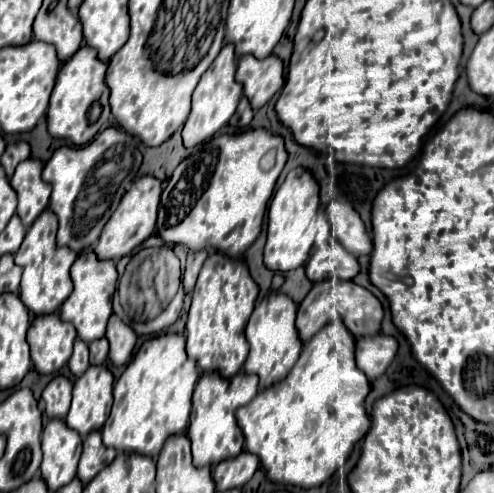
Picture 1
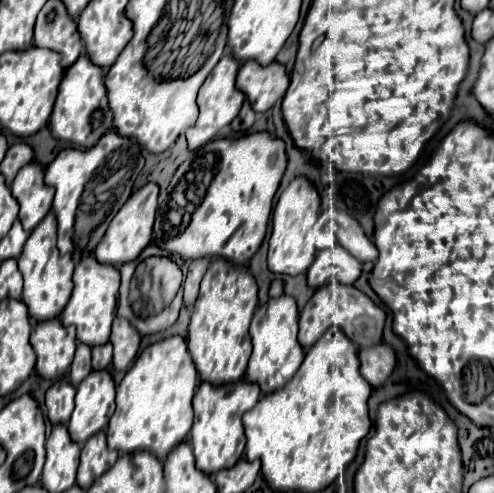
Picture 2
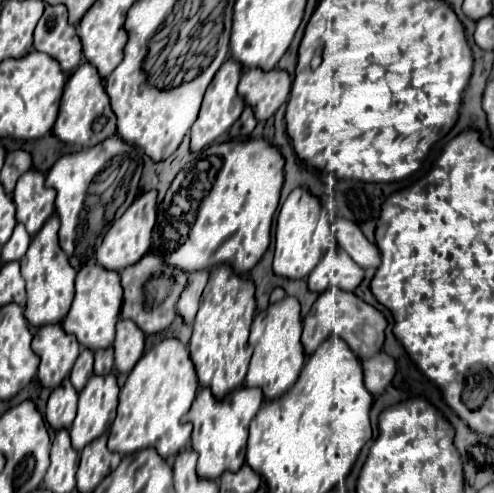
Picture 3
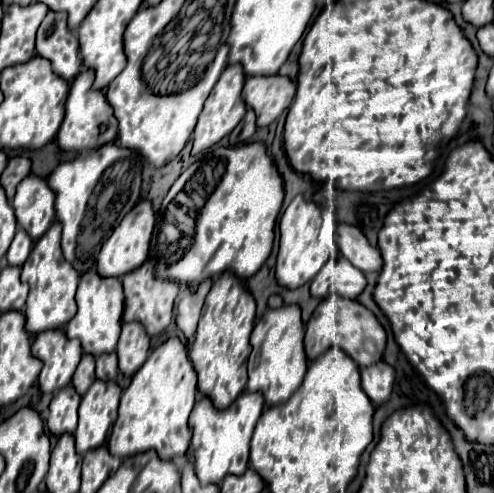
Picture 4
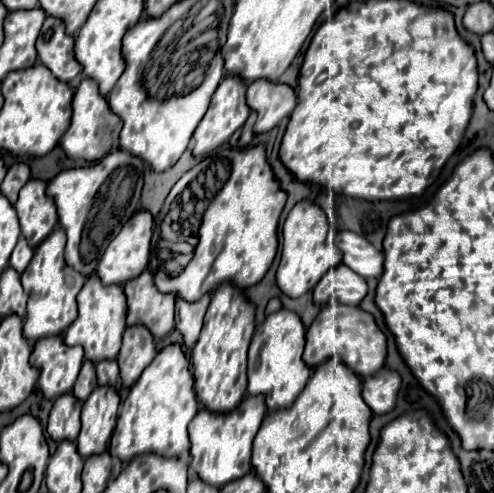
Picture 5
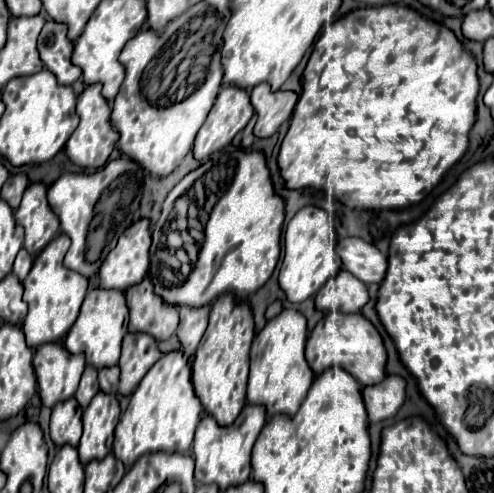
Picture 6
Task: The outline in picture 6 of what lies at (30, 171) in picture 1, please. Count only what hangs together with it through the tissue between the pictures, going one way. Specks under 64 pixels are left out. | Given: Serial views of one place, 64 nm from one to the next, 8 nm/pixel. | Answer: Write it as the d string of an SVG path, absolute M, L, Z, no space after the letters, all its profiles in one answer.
M30 184L26 188L22 204L16 210L16 224L26 232L24 248L32 258L36 258L44 246L56 238L60 222L48 204L44 184Z

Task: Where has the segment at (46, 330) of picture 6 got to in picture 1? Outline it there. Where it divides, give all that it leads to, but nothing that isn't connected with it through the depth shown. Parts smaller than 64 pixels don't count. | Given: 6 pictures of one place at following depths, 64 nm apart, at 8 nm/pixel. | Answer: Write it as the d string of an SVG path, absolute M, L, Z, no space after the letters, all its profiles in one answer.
M44 210L40 218L30 226L24 244L16 252L16 264L22 268L22 284L20 284L20 298L26 308L34 316L54 314L60 310L64 300L72 294L72 280L70 280L70 266L76 260L76 254L70 248L56 246L56 228L58 220L52 210Z

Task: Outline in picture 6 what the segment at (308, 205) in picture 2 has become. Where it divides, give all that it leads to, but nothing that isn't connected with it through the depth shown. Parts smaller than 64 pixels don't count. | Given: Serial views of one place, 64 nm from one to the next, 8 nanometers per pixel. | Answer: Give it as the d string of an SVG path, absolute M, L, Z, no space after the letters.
M306 206L290 220L284 236L284 262L278 278L280 288L284 290L290 302L300 304L308 298L314 298L316 292L326 284L326 280L342 270L342 260L334 248L336 234L322 208Z

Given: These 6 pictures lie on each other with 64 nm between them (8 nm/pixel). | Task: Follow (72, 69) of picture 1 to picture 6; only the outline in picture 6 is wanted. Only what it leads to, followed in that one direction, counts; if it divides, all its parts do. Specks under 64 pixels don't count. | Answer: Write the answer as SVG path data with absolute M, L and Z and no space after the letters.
M88 86L80 98L78 98L78 106L76 106L76 114L80 116L80 126L76 128L76 132L70 136L70 140L66 142L66 154L68 158L82 166L82 168L102 168L110 154L116 148L118 142L118 134L110 124L110 106L106 102L106 98L100 94L100 86Z

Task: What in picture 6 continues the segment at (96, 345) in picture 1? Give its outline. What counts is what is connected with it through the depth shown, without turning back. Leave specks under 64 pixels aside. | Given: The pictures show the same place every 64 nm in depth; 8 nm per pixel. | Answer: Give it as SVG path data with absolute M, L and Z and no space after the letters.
M118 366L98 370L100 390L102 390L102 392L106 392L106 394L114 394L114 392L118 390L118 376L120 376L120 368L118 368Z

